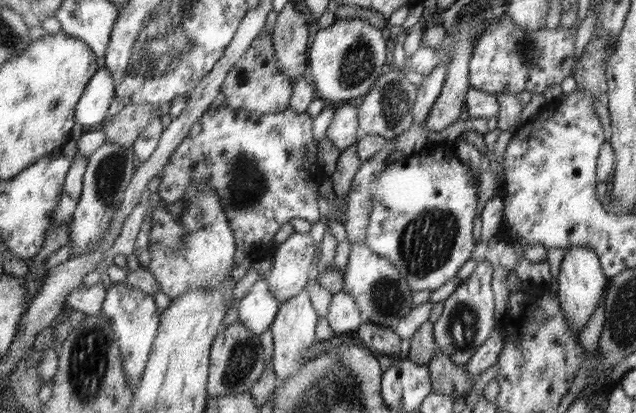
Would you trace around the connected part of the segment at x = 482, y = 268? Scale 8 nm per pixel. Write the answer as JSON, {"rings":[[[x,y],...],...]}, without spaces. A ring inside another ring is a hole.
{"rings":[[[480,261],[474,272],[454,293],[443,300],[444,307],[438,321],[433,324],[434,340],[440,348],[440,353],[448,354],[450,360],[458,366],[465,365],[470,357],[486,342],[486,339],[496,330],[494,320],[494,294],[492,293],[492,264]]]}

